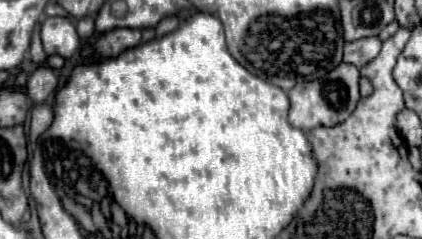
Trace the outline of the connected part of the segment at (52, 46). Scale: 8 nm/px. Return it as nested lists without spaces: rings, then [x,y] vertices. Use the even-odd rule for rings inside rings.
[[[61,16],[45,18],[41,24],[41,40],[47,54],[59,54],[63,58],[71,58],[81,44],[73,22]]]

